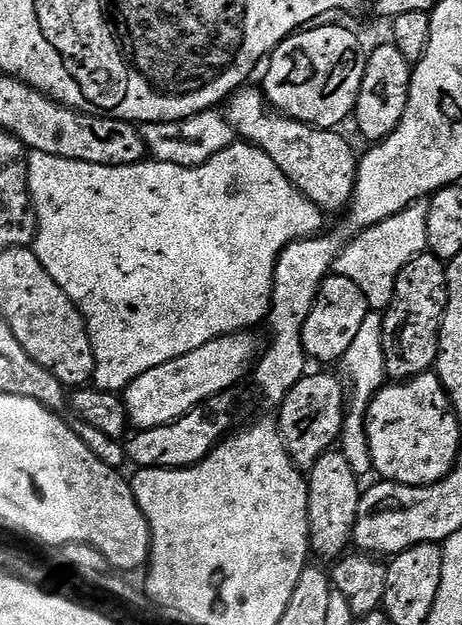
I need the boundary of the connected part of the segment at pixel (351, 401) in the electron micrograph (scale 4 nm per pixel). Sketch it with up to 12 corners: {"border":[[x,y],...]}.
{"border":[[381,316],[364,319],[340,365],[348,408],[340,452],[374,473],[368,407],[388,381]]}

